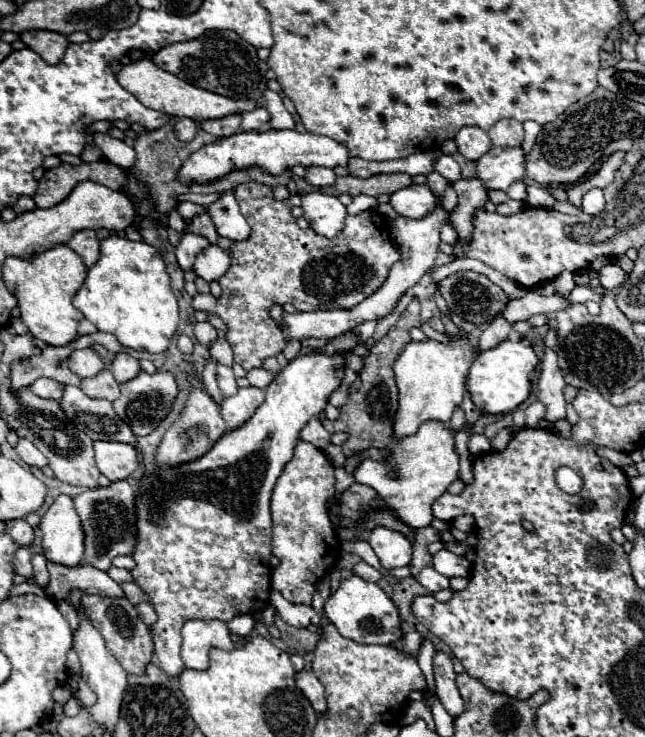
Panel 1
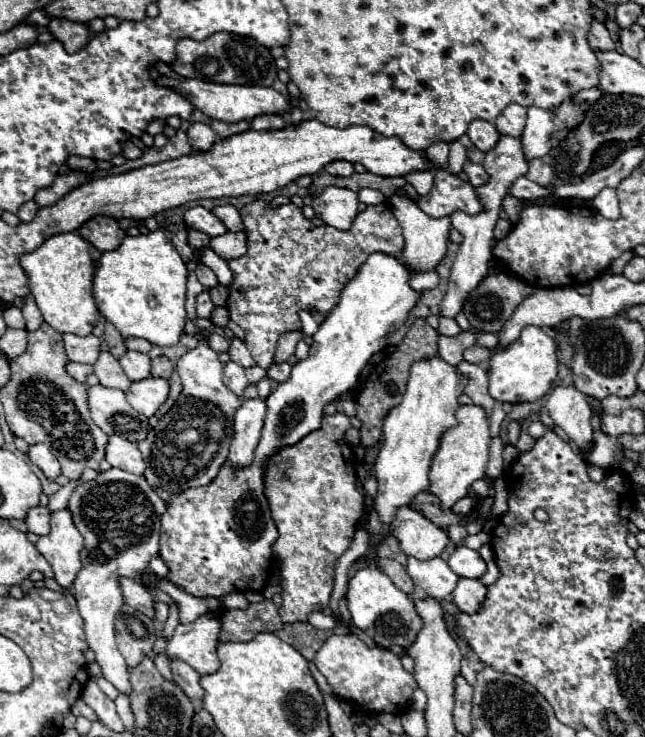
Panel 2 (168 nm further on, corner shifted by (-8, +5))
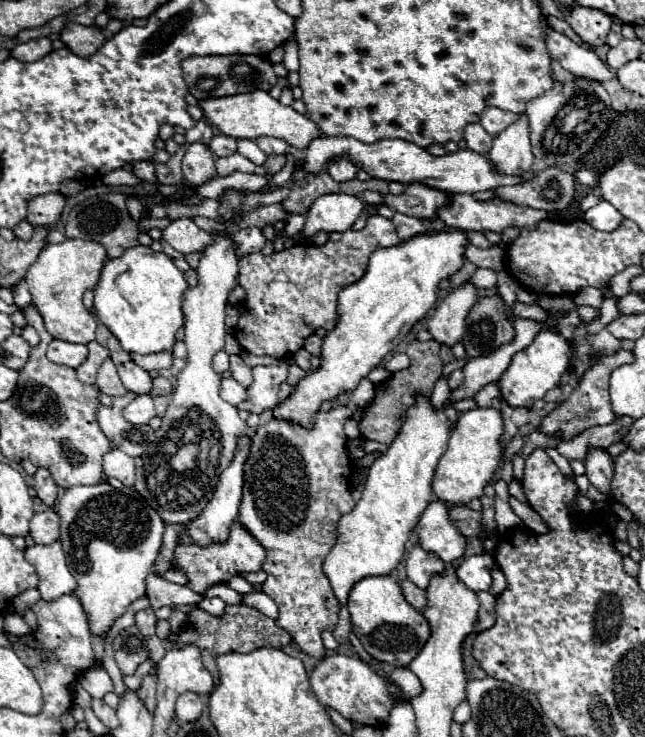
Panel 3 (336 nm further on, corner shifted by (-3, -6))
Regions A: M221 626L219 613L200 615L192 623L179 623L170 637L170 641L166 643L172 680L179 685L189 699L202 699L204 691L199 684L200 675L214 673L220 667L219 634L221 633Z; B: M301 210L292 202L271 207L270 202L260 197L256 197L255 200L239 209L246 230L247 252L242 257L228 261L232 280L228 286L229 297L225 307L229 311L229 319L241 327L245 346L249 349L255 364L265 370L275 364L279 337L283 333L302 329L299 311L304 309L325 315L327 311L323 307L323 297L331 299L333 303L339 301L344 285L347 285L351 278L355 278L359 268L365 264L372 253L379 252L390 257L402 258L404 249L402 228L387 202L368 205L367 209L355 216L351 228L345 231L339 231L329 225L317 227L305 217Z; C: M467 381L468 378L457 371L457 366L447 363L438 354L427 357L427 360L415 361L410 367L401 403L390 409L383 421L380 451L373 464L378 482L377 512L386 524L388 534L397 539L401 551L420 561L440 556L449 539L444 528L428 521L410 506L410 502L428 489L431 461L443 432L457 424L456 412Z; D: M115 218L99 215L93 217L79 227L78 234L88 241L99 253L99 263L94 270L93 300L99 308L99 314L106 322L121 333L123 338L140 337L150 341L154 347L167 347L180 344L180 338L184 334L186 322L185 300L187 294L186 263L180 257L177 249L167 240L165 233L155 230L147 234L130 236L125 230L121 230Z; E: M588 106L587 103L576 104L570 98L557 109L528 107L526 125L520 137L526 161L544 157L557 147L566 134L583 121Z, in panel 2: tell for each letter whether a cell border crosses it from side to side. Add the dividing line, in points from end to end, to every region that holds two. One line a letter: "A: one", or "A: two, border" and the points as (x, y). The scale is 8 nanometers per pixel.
A: two, border (170, 659), (175, 657), (185, 660), (200, 674)
B: one
C: two, border (409, 506), (404, 505), (395, 513), (388, 529)
D: two, border (126, 234), (114, 249), (107, 250), (102, 254)
E: one

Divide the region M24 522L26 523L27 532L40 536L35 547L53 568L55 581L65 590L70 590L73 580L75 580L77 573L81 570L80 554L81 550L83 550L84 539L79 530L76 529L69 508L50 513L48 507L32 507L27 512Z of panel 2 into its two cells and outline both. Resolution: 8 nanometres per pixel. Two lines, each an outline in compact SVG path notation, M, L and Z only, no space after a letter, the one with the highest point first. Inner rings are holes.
M32 507L27 512L24 522L26 523L27 532L37 536L47 535L50 533L50 511L48 507Z
M69 508L50 513L50 533L40 536L35 544L53 568L55 581L65 590L70 590L81 570L80 554L83 546L84 539L76 529Z

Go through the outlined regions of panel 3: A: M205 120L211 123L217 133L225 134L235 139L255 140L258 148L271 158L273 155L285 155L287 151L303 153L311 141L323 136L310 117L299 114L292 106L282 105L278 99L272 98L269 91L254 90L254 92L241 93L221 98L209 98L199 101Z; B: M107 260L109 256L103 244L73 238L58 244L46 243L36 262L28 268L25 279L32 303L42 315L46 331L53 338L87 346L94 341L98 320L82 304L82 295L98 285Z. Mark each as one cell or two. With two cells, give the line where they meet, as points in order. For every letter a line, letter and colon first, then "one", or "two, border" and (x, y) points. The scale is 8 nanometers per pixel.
A: two, border (255, 141), (260, 135), (280, 137), (287, 143), (290, 149)
B: one

